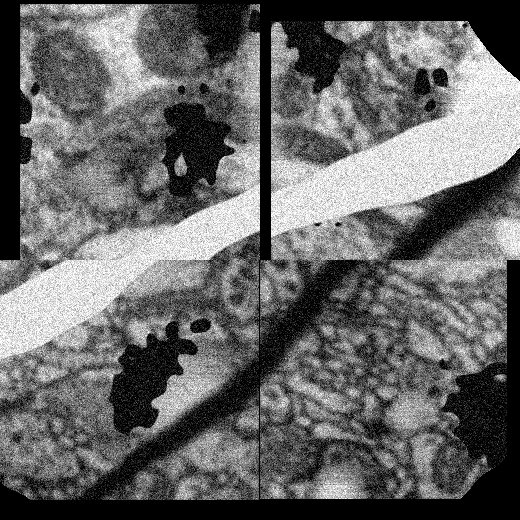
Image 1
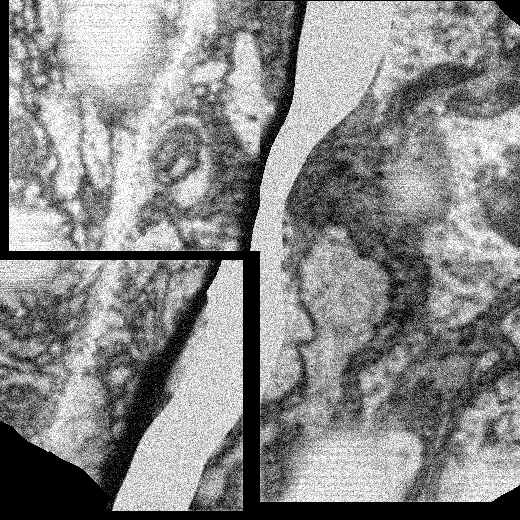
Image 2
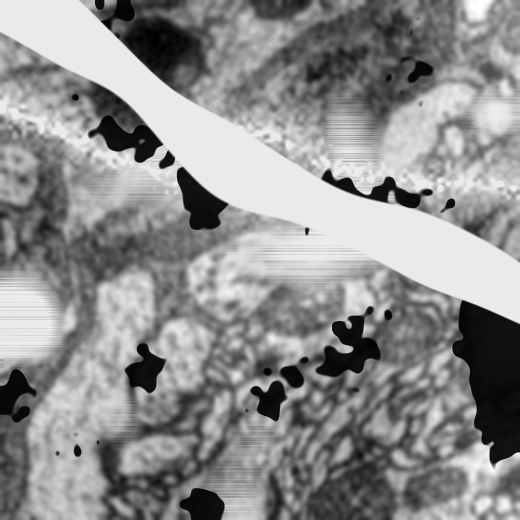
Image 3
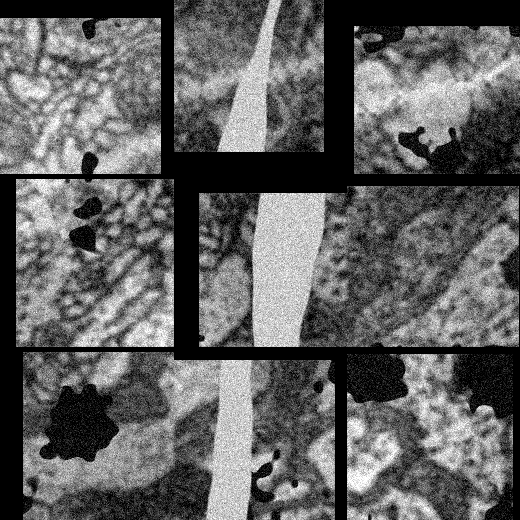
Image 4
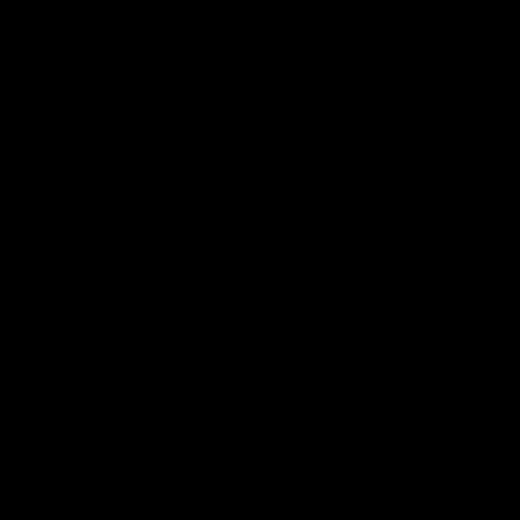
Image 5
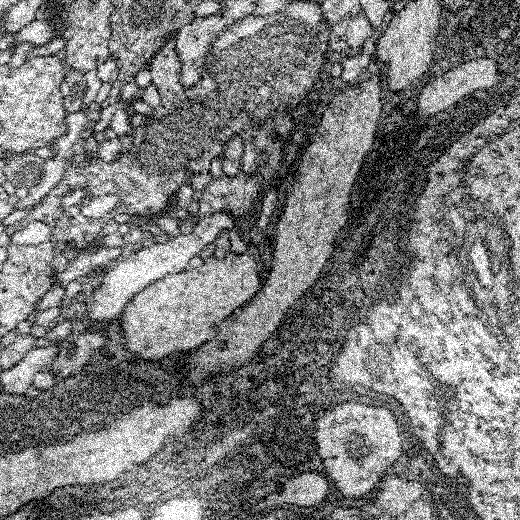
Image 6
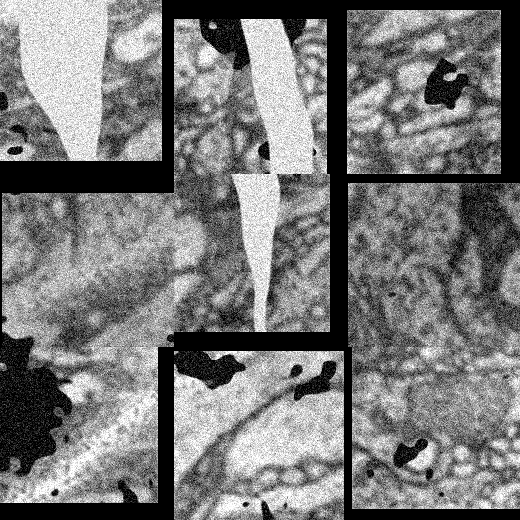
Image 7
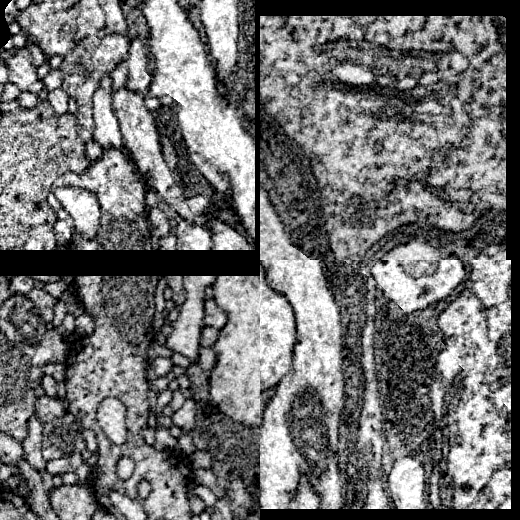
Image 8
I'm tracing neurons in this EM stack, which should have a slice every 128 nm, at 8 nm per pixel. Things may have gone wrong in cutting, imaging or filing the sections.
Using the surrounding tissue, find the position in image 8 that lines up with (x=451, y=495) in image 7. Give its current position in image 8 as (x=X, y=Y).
(x=37, y=219)

